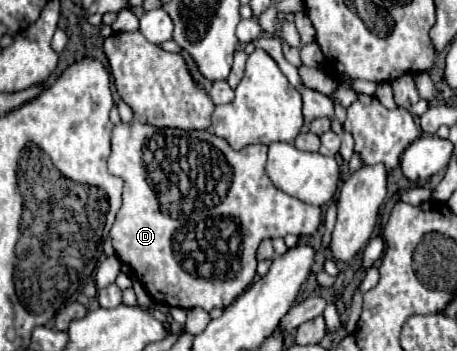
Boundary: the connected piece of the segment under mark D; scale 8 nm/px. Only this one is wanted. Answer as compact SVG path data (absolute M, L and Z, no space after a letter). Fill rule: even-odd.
M135 119L133 123L119 123L113 127L113 139L111 139L111 157L109 157L109 173L117 175L125 181L123 185L123 205L121 211L117 213L117 219L111 227L111 241L115 247L115 253L121 261L125 261L135 277L143 283L145 291L149 293L149 297L155 303L163 303L169 307L183 307L183 309L195 309L201 307L205 311L211 311L213 307L229 307L237 295L241 295L251 283L253 277L257 273L257 265L255 265L255 253L257 247L263 239L273 239L273 237L285 237L285 235L297 235L297 237L309 237L315 235L323 223L323 215L319 207L307 205L291 195L285 195L281 189L277 189L271 179L265 173L265 161L267 161L267 145L255 143L255 145L247 145L241 151L231 149L231 145L223 139L217 137L211 131L183 131L183 129L157 129L151 125L145 125L143 121Z

